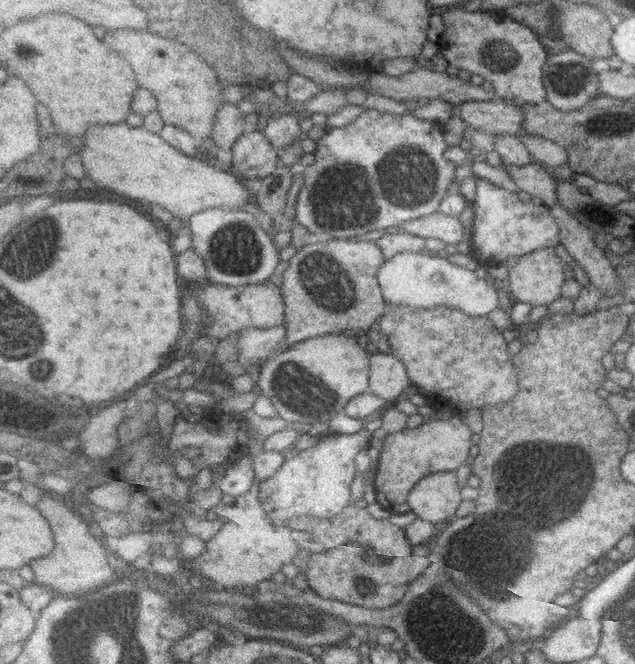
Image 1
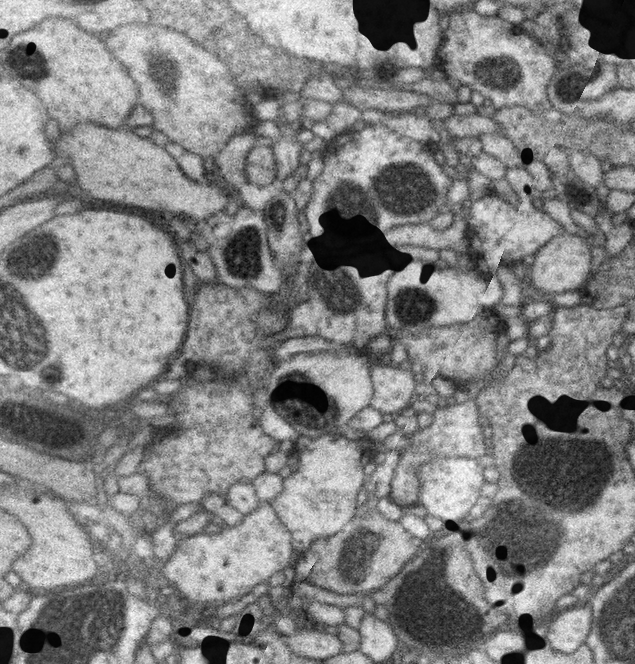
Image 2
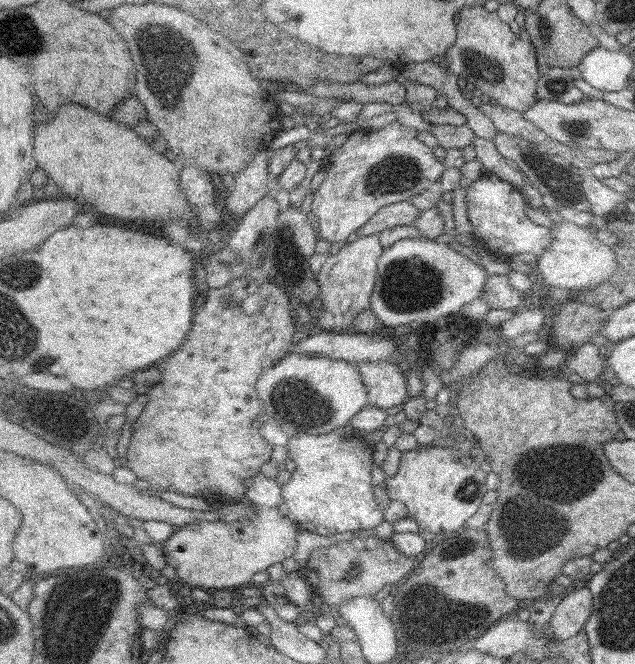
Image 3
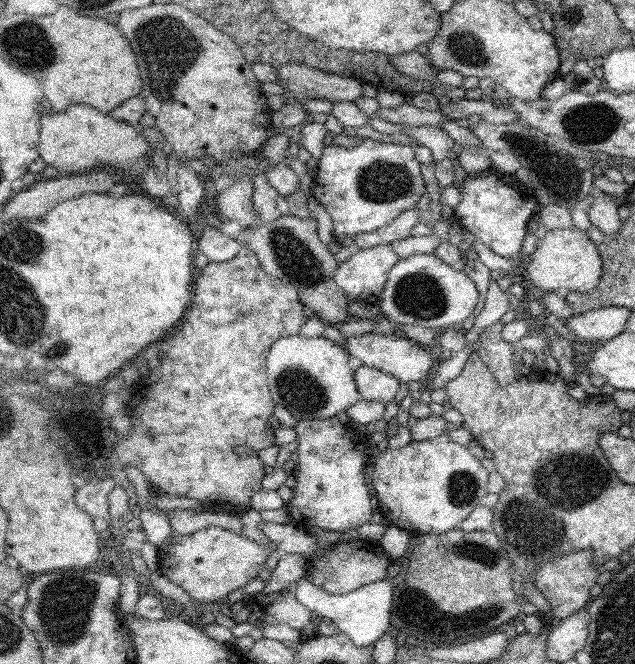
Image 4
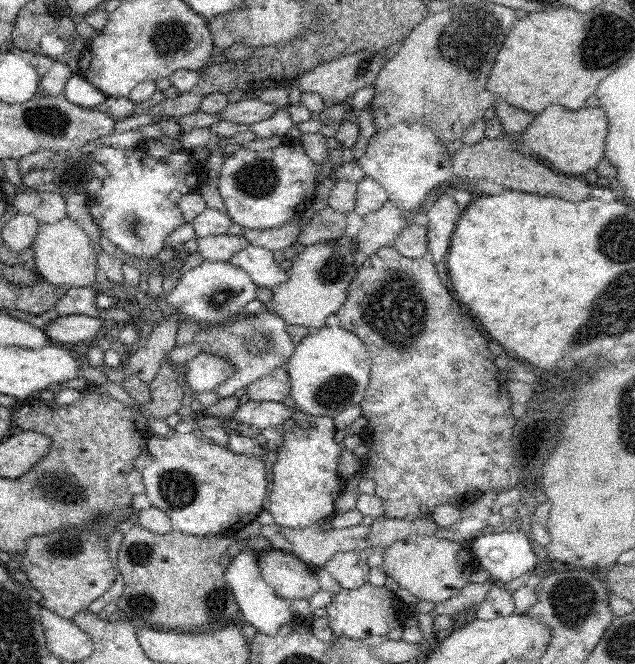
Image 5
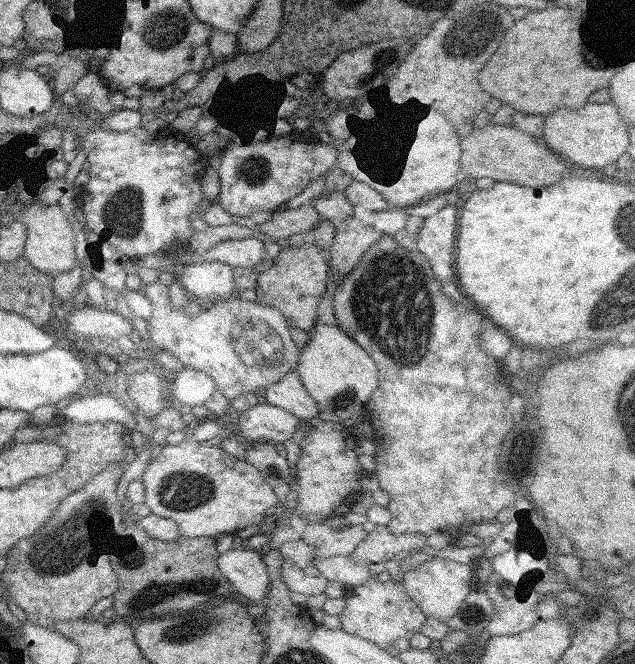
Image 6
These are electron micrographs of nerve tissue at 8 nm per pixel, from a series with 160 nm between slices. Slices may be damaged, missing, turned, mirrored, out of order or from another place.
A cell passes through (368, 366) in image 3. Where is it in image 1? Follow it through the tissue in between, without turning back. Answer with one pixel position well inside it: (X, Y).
(390, 378)

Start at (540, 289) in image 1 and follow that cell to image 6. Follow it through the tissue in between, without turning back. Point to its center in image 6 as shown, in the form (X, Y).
(48, 242)

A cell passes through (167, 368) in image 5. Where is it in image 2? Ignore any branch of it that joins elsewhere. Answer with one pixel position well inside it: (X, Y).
(560, 510)

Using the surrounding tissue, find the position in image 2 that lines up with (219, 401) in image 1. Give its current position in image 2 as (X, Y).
(224, 412)

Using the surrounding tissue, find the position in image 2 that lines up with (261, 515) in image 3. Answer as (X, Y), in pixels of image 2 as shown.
(259, 524)

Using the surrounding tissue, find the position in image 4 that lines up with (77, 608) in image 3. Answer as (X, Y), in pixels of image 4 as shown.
(73, 610)

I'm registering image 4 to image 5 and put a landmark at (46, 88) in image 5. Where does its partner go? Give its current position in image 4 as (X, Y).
(588, 88)

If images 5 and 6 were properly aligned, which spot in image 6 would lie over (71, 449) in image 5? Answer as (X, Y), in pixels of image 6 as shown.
(67, 462)

